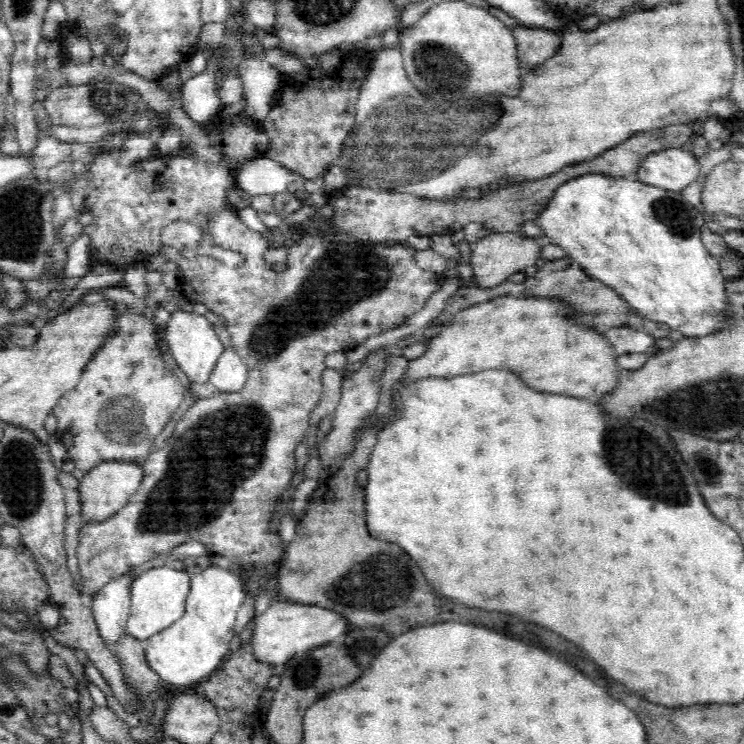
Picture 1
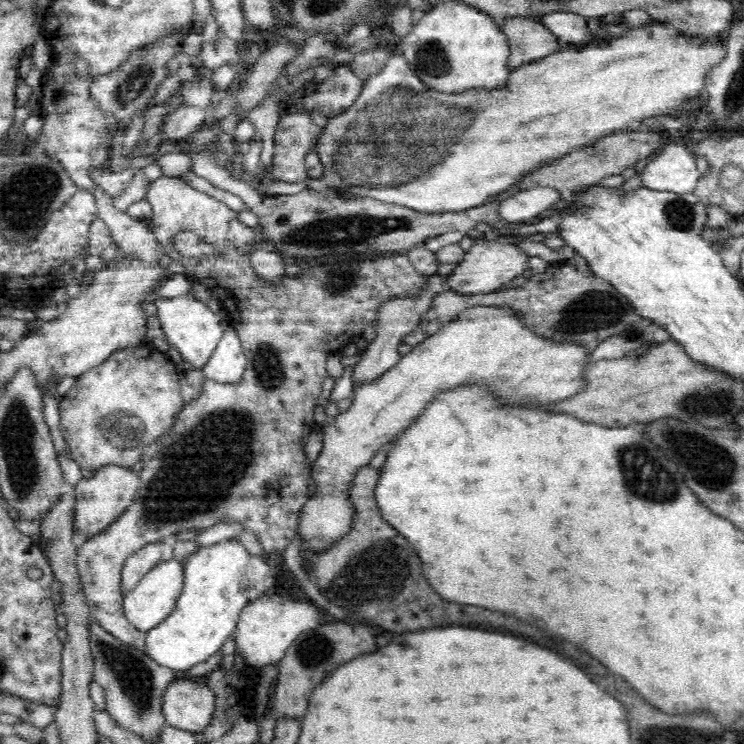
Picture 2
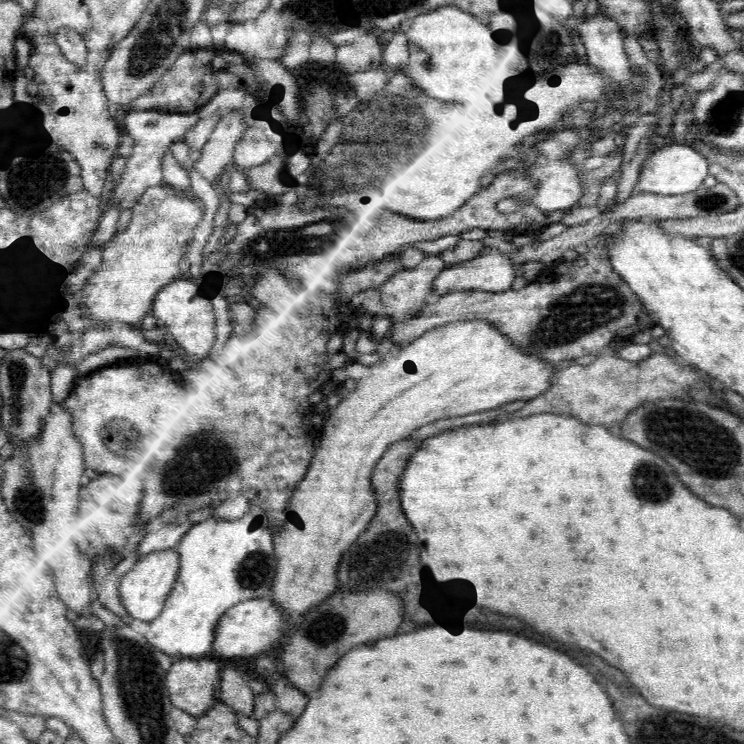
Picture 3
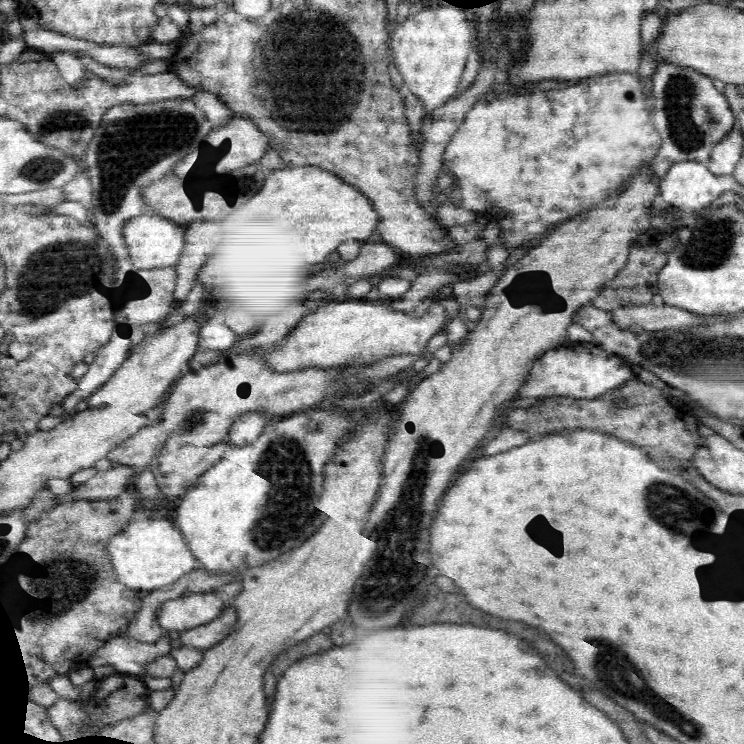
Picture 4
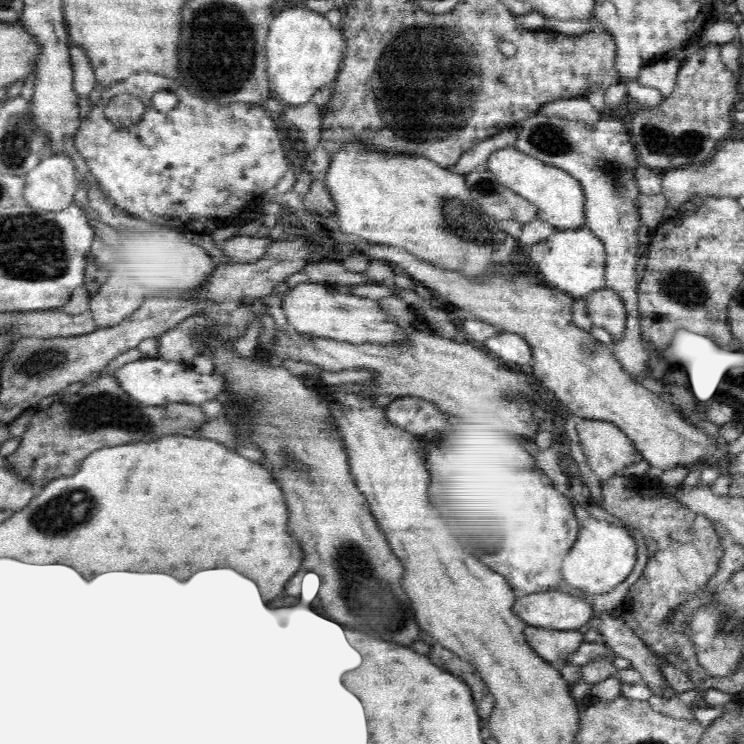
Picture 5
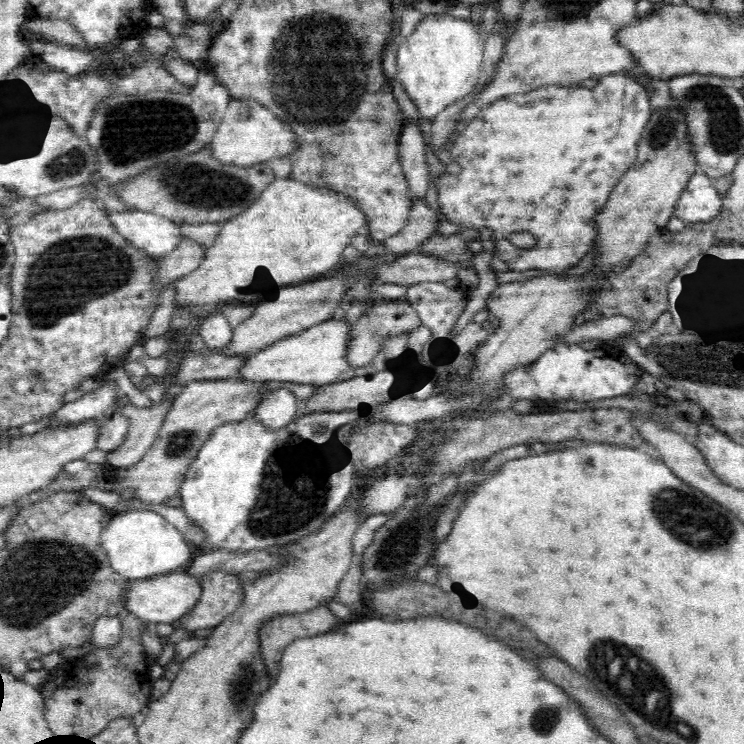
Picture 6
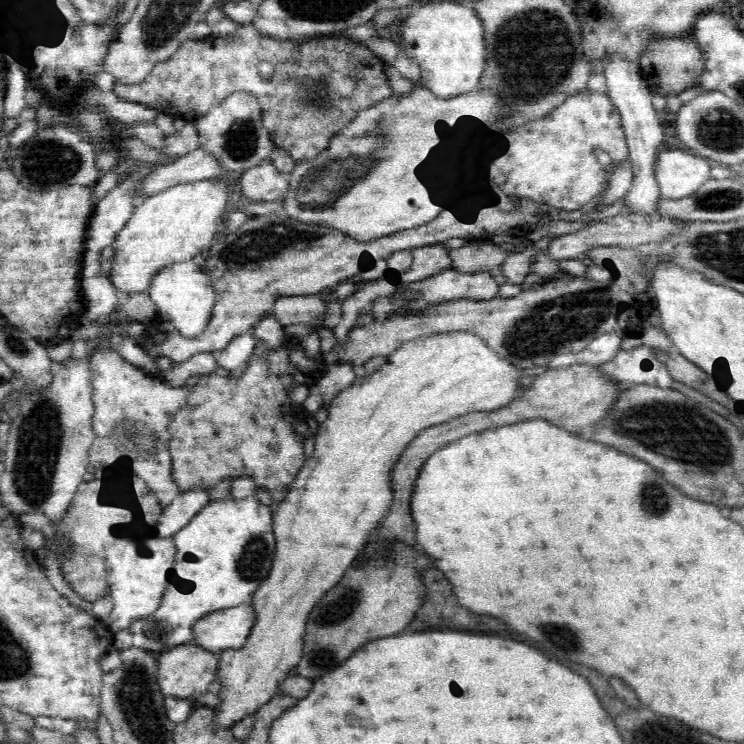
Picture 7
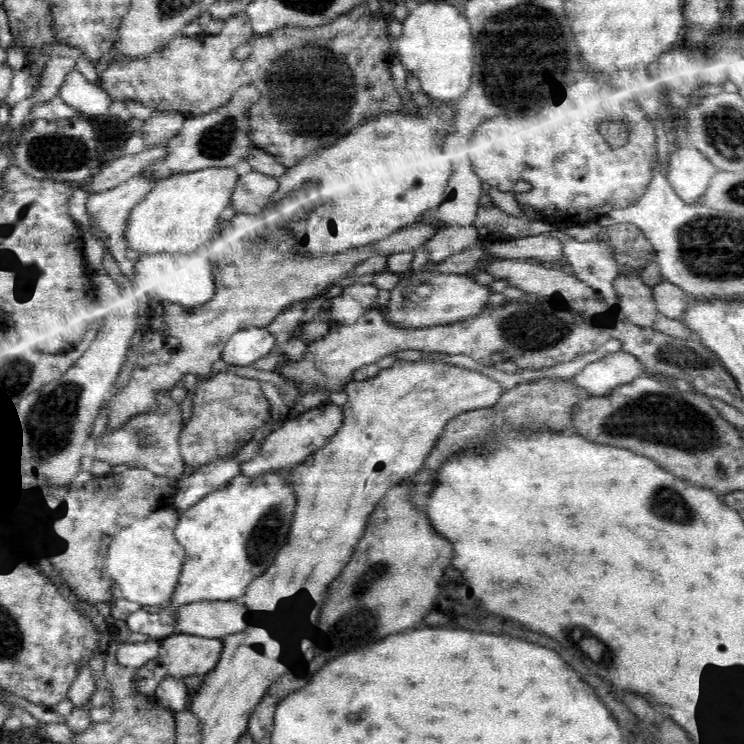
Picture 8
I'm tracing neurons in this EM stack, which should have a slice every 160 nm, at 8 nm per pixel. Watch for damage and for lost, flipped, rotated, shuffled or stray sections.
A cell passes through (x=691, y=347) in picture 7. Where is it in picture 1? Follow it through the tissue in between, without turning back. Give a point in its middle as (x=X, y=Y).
(x=645, y=242)

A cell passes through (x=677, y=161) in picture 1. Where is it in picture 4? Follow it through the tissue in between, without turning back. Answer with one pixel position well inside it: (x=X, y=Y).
(x=689, y=186)

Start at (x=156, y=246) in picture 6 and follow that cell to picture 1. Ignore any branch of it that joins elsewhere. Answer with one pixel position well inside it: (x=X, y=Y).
(x=192, y=342)

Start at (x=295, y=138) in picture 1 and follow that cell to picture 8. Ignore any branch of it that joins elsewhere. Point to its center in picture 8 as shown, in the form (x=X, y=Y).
(x=251, y=192)

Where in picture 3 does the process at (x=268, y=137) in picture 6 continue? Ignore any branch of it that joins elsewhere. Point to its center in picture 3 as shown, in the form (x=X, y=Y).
(x=135, y=265)

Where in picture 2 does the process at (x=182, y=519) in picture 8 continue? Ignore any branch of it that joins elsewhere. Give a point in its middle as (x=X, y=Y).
(x=220, y=581)

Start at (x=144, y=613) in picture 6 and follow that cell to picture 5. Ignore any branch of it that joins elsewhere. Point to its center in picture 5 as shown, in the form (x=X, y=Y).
(x=553, y=610)

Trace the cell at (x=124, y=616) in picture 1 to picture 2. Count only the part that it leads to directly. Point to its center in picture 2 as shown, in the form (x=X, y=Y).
(x=138, y=565)

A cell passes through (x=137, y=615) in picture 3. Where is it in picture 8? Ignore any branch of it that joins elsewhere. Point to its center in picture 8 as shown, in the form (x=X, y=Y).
(x=145, y=560)

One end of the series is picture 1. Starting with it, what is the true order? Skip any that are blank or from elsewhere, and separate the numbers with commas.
1, 2, 3, 7, 8, 5, 4, 6

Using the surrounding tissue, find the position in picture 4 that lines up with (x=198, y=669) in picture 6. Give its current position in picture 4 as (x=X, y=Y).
(x=206, y=674)

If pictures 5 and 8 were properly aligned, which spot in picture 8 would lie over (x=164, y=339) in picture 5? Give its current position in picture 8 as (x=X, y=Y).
(x=584, y=337)

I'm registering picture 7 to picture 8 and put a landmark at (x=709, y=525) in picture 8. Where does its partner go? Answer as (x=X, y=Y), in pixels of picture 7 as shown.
(x=704, y=527)

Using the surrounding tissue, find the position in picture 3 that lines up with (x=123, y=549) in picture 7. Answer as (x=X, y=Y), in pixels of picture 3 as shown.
(x=126, y=546)

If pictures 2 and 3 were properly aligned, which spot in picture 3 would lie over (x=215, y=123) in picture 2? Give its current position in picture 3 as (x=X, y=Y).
(x=212, y=126)

